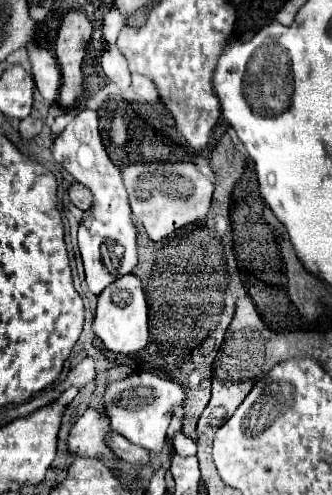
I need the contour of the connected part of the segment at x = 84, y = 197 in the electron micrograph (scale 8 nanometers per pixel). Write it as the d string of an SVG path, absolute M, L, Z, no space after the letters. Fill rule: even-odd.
M73 183L71 189L69 189L69 197L71 197L71 203L83 211L87 211L91 205L93 205L93 195L91 191L81 185L81 183Z

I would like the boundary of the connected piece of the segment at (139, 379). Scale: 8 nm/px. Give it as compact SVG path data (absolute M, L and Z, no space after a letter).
M135 373L123 381L115 381L105 393L105 413L111 419L113 431L127 437L131 443L145 447L147 451L161 453L167 441L167 427L173 417L175 407L183 407L185 389L169 379L161 379L153 373Z

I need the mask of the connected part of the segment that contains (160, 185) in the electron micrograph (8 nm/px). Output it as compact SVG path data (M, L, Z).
M135 163L121 169L133 215L143 223L149 239L161 241L177 229L207 217L213 183L191 163Z

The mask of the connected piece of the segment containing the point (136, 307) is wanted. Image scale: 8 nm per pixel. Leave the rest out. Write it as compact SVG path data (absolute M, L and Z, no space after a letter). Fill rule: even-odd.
M129 273L115 283L111 283L97 299L97 311L93 321L95 335L103 341L113 353L137 353L149 341L149 317L147 317L147 299L137 275Z

